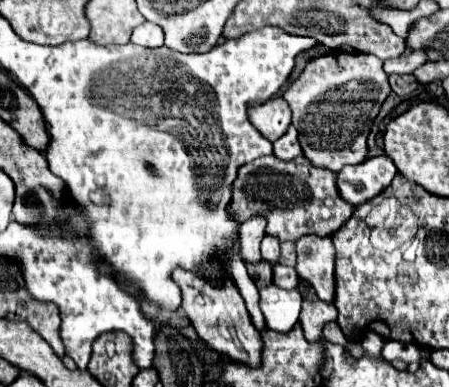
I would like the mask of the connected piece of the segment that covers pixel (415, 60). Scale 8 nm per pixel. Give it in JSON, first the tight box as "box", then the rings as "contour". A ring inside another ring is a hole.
{"box":[383,51,427,76],"contour":[[[411,51],[411,53],[403,55],[403,57],[385,61],[383,67],[385,67],[385,73],[387,73],[388,76],[393,75],[393,73],[395,73],[395,75],[412,74],[413,71],[415,71],[417,67],[421,67],[425,61],[427,61],[425,51]]]}

